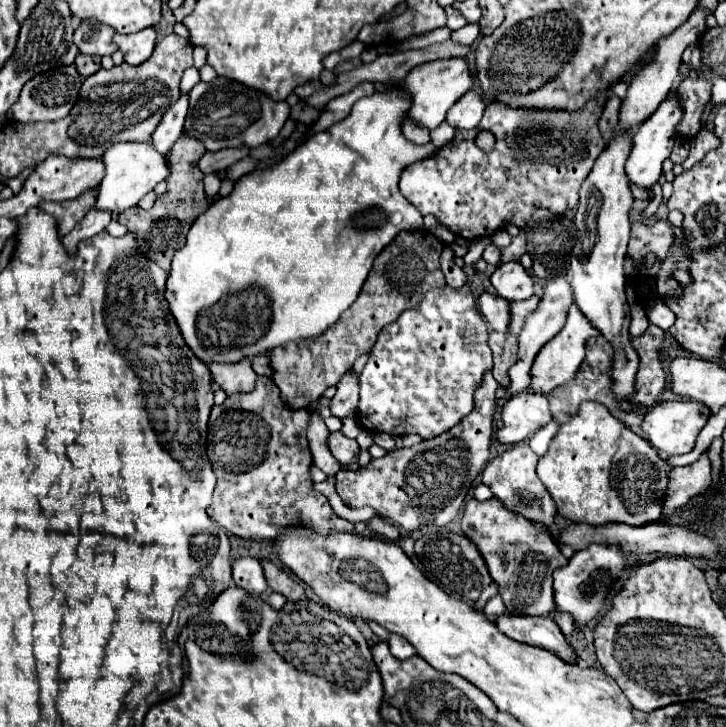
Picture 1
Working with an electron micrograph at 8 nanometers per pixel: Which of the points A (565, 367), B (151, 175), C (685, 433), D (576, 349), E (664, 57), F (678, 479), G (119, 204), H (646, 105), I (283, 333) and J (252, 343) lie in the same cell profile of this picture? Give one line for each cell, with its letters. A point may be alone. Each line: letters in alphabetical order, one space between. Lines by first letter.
A D
B G
C
E H
F
I J

